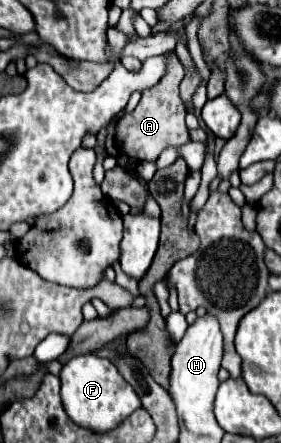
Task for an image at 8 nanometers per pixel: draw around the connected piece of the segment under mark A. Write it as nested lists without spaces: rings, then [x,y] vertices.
[[[167,53],[169,57],[169,71],[167,75],[149,91],[141,95],[139,105],[133,113],[119,119],[115,129],[115,141],[117,151],[127,153],[129,157],[137,161],[155,161],[163,149],[167,147],[179,147],[185,141],[189,141],[189,133],[185,127],[185,103],[179,97],[179,83],[183,79],[183,67],[175,53]]]

